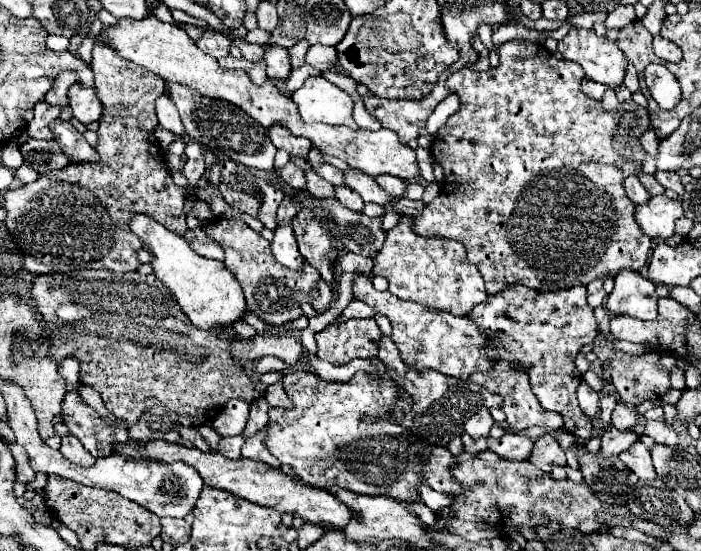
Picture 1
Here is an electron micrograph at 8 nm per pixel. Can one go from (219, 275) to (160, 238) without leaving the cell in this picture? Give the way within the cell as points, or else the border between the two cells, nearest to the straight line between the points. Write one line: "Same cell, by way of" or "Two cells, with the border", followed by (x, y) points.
Same cell, by way of (185, 267)

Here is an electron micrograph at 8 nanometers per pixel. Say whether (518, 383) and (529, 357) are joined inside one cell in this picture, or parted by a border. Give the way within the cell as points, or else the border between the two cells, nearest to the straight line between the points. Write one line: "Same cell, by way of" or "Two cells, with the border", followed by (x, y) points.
Two cells, with the border (497, 362), (506, 360), (510, 363), (521, 364), (531, 381), (532, 391), (538, 398), (540, 405), (546, 411), (558, 412), (562, 417)

